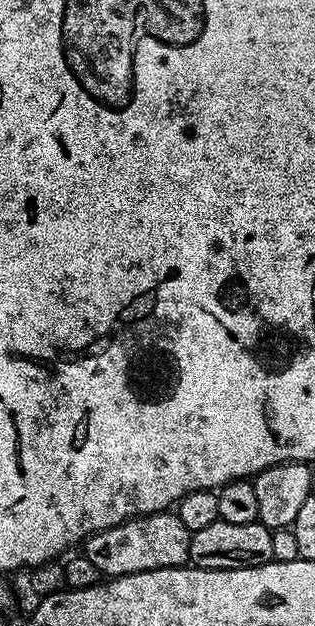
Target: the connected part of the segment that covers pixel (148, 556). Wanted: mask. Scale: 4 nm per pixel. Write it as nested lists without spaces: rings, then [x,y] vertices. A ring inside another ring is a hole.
[[[158,511],[156,515],[140,515],[138,519],[126,519],[121,525],[113,525],[104,531],[94,531],[82,544],[81,555],[91,561],[103,577],[186,567],[191,532],[181,525],[181,517],[177,513]]]

